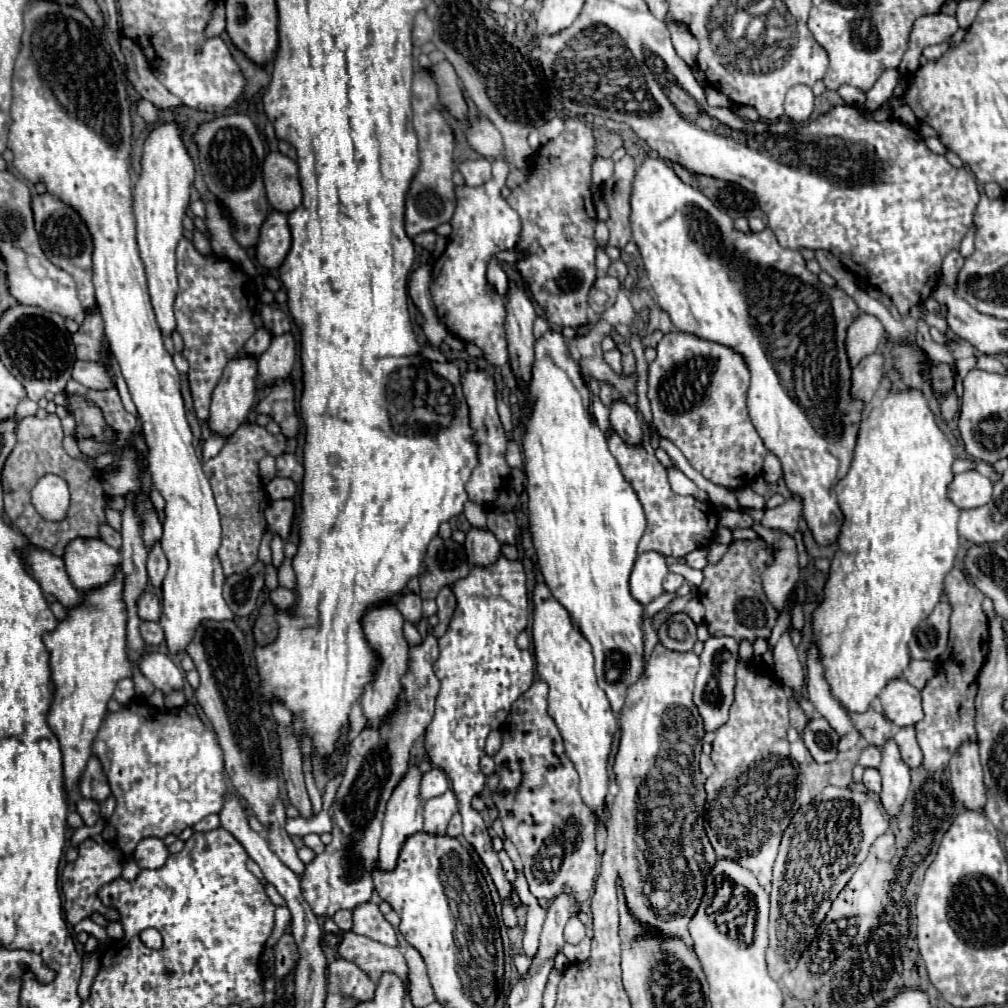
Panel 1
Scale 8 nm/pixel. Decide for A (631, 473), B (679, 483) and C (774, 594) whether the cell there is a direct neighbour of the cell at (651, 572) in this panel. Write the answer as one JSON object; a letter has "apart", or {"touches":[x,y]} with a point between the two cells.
{"A":{"touches":[654,550]},"B":"apart","C":"apart"}

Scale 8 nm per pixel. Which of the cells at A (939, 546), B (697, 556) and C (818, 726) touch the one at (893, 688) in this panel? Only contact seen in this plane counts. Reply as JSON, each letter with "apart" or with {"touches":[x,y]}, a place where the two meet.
{"A":{"touches":[886,685]},"B":"apart","C":"apart"}

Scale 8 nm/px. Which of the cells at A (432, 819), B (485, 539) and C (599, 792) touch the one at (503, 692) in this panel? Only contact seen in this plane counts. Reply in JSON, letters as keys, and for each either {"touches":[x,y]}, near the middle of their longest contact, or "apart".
{"A":{"touches":[455,797]},"B":{"touches":[487,564]},"C":{"touches":[534,661]}}

